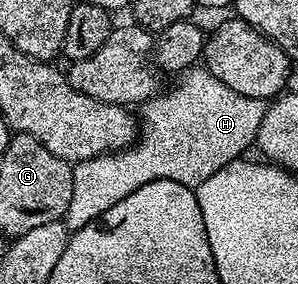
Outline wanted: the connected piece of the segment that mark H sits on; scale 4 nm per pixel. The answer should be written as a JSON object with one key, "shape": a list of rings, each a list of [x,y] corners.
{"shape":[[[203,66],[187,69],[176,80],[179,81],[172,88],[167,88],[164,92],[162,89],[150,100],[143,101],[143,120],[141,116],[141,127],[131,147],[78,161],[72,167],[73,198],[69,201],[69,210],[65,217],[68,229],[83,228],[89,222],[98,220],[101,214],[105,214],[105,210],[109,210],[109,206],[117,206],[117,202],[121,202],[121,198],[129,198],[133,190],[141,190],[145,182],[172,180],[196,189],[201,182],[205,182],[205,178],[209,178],[209,174],[217,174],[221,166],[240,159],[246,153],[243,151],[256,143],[258,128],[268,110],[268,105],[264,101],[245,98],[245,94],[229,90],[229,86],[221,82],[221,78],[213,78],[213,74]]]}

